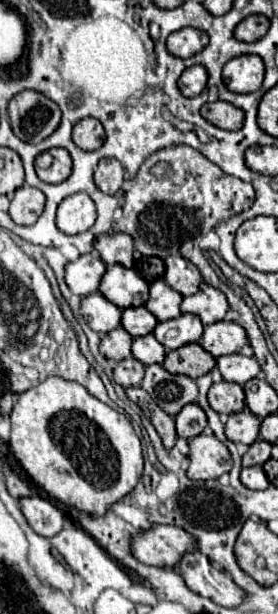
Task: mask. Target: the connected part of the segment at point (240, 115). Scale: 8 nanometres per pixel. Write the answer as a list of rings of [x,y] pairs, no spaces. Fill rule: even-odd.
[[[227,101],[205,103],[201,107],[201,115],[209,123],[213,123],[221,129],[227,129],[227,131],[239,131],[243,127],[243,121],[245,121],[245,113]]]

